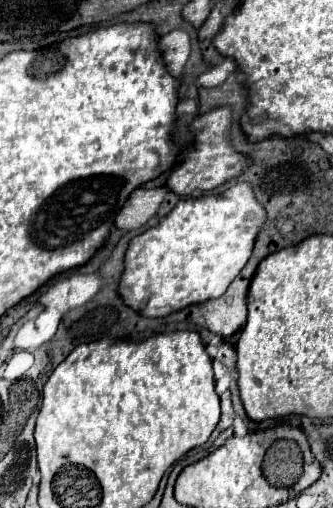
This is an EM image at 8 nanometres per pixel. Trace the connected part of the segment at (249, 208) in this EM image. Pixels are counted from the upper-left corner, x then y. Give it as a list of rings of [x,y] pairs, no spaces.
[[[247,182],[225,190],[219,200],[201,196],[177,202],[159,224],[131,240],[119,284],[125,304],[143,316],[163,318],[187,306],[219,298],[247,264],[265,220],[267,210],[255,202]]]

